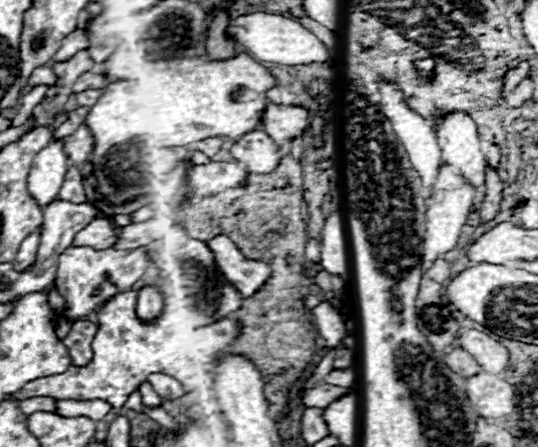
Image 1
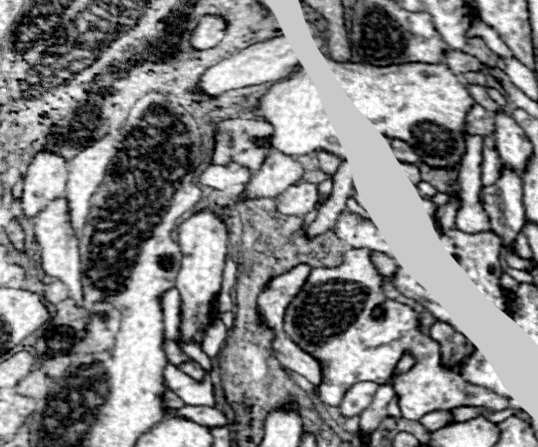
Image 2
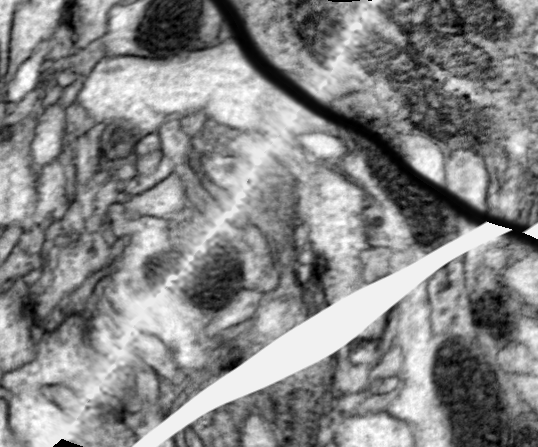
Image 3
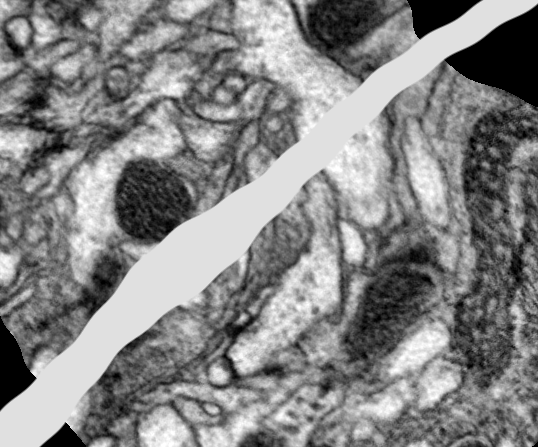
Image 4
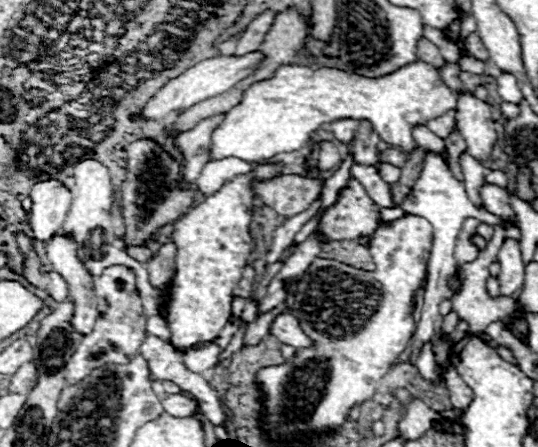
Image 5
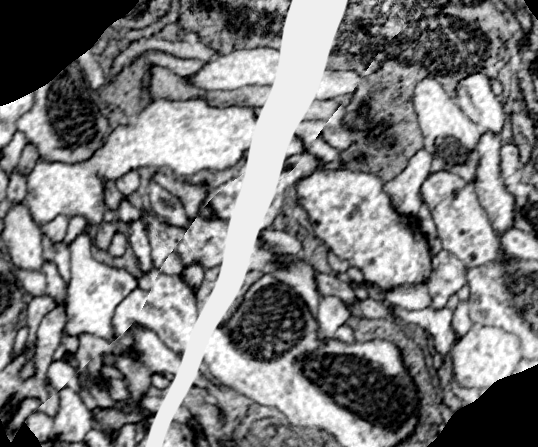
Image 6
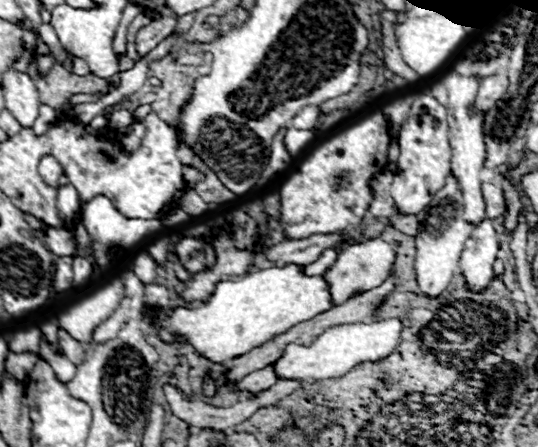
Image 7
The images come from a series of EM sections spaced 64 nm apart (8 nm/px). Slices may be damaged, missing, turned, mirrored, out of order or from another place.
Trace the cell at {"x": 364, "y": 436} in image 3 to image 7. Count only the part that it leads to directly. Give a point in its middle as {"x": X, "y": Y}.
{"x": 435, "y": 46}

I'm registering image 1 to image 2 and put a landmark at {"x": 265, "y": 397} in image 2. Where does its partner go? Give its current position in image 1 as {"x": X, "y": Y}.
{"x": 264, "y": 374}

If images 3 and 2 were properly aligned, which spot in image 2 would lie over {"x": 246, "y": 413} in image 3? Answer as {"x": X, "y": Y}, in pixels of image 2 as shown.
{"x": 288, "y": 433}

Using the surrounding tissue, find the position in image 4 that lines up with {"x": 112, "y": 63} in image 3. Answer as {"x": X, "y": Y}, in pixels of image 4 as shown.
{"x": 279, "y": 2}

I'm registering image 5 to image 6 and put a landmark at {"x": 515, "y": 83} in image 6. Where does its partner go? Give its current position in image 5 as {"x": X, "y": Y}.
{"x": 7, "y": 219}

